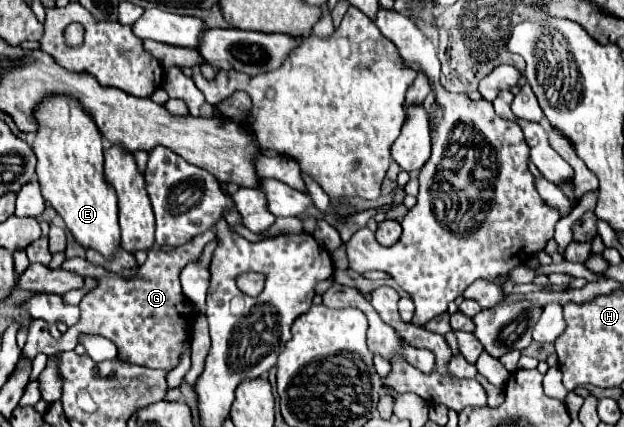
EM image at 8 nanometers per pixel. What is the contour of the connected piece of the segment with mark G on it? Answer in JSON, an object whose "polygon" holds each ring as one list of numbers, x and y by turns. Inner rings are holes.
{"polygon":[[214,230,202,232,188,244,170,248,170,250,150,250,146,262,140,266,140,272,136,274,136,280,124,280,122,276,106,272,102,266,94,266,84,258,70,258,64,260,62,268,72,270,80,276,90,276,98,284,94,290,90,290,82,302,80,302,80,320,78,324,70,326,68,332,56,340,48,330,48,323,42,319,33,319,28,332,28,342,24,346,24,354,28,358,34,358,38,352,44,352,46,356,72,351,79,344,80,332,86,334,100,334,110,338,118,346,118,354,124,356,124,360,132,364,140,364,146,368,174,368,178,364,178,358,182,354,182,342,188,338,190,320,194,316,192,306,188,306,182,300,182,288,178,274,180,270,196,260,202,252,202,248,216,238]]}

